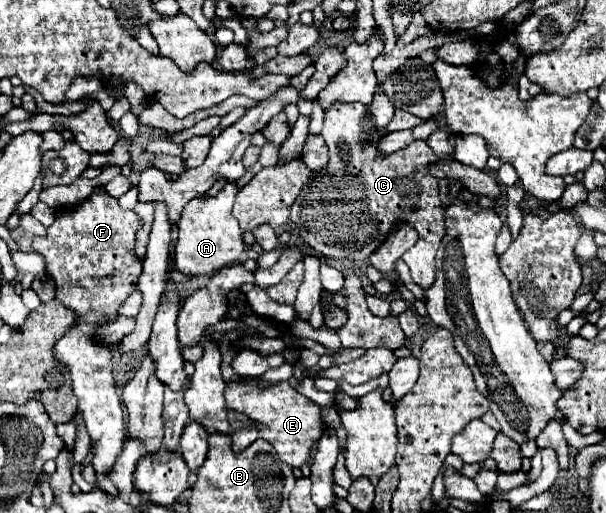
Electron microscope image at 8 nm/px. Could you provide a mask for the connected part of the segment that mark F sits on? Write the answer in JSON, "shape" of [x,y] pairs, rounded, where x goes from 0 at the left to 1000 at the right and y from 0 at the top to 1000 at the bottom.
{"shape":[[[160,363],[144,390],[97,405],[78,456],[58,460],[51,472],[54,487],[74,503],[74,526],[91,550],[91,585],[124,612],[120,635],[87,674],[87,698],[114,721],[124,772],[130,776],[130,803],[157,865],[157,893],[150,904],[160,920],[160,943],[180,967],[193,967],[193,951],[173,924],[200,885],[206,830],[183,717],[190,671],[163,671],[153,655],[173,628],[193,620],[196,596],[226,561],[233,507],[223,495],[223,460],[229,441],[236,441],[236,433],[229,433],[223,409],[200,405],[196,390],[180,382],[173,363]]]}

